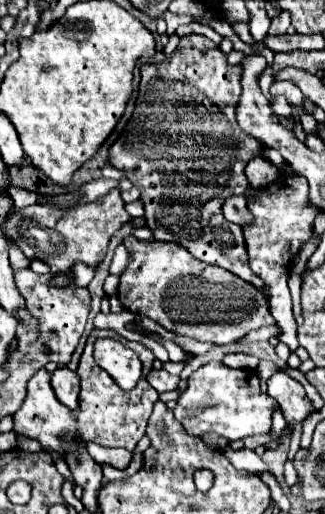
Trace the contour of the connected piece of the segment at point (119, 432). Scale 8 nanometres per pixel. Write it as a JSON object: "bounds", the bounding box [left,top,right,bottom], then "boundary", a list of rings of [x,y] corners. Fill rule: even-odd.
{"bounds":[77,329,159,451],"boundary":[[[93,329],[91,335],[89,335],[89,341],[83,349],[83,355],[81,355],[81,361],[79,361],[79,367],[77,367],[77,375],[81,377],[81,393],[79,393],[79,433],[83,433],[83,441],[93,441],[93,443],[99,443],[103,447],[123,447],[123,449],[129,449],[133,451],[139,443],[139,439],[145,435],[145,427],[147,427],[147,421],[149,421],[149,415],[153,411],[153,405],[157,403],[159,395],[153,387],[149,387],[147,383],[147,375],[151,371],[151,363],[155,359],[153,351],[147,349],[143,343],[139,341],[133,341],[133,343],[127,343],[131,345],[131,349],[139,355],[139,359],[143,361],[143,377],[139,381],[139,385],[131,391],[123,391],[121,387],[117,387],[117,383],[105,373],[99,369],[99,365],[95,363],[93,359],[93,341],[97,337],[115,337],[117,333],[115,331],[105,331],[105,329]]]}

